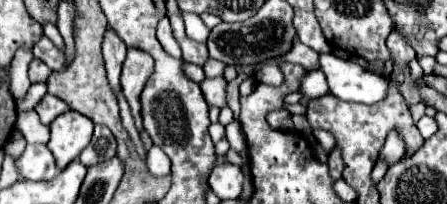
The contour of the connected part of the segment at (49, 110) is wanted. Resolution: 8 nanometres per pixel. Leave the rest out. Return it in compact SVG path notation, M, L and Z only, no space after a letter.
M46 94L46 96L38 102L38 106L36 106L34 110L38 112L40 122L48 126L48 124L58 116L58 114L68 112L68 110L70 110L70 106L68 106L64 100L60 100L60 98L52 96L52 94Z

